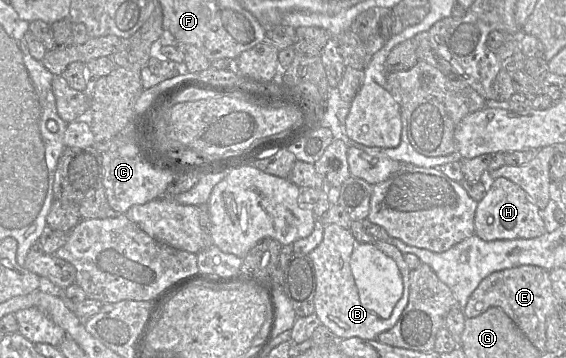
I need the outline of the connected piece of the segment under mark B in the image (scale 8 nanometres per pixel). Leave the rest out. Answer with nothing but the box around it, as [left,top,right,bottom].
[309,224,411,340]

